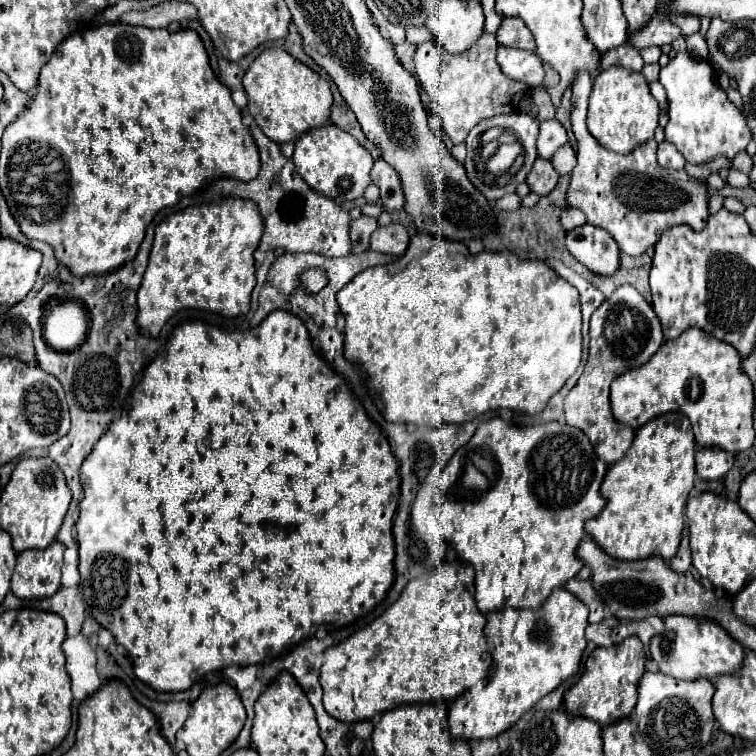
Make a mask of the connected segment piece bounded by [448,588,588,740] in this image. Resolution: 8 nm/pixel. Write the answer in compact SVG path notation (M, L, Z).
M556 588L540 610L500 610L486 616L486 636L492 646L492 676L484 688L468 690L451 703L448 725L462 740L494 738L508 730L540 698L552 692L562 680L574 676L586 648L584 630L588 608L564 588Z

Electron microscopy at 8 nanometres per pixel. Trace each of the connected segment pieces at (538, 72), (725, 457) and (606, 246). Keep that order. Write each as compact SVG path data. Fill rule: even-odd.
M500 46L496 60L498 60L502 72L508 78L520 80L530 90L538 88L542 84L542 80L544 80L542 62L536 60L536 54L534 52L524 52L524 50Z
M710 446L696 452L696 476L702 480L720 480L734 464L734 454Z
M584 224L566 234L568 252L598 276L612 276L620 268L620 250L608 232Z

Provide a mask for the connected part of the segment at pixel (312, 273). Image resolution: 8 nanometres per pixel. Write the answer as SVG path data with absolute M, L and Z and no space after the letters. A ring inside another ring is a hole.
M308 270L308 272L302 274L302 284L306 286L308 292L314 294L314 292L318 292L318 290L324 288L326 276L324 276L324 272L320 272L320 270Z

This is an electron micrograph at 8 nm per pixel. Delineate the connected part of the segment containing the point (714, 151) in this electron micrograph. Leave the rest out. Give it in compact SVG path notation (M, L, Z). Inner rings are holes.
M678 52L660 70L660 84L666 88L670 104L670 120L664 130L666 140L678 148L686 162L702 164L714 156L734 158L734 154L746 150L752 140L746 118L734 104L728 102L726 92L718 84L718 74L706 60L690 52Z

